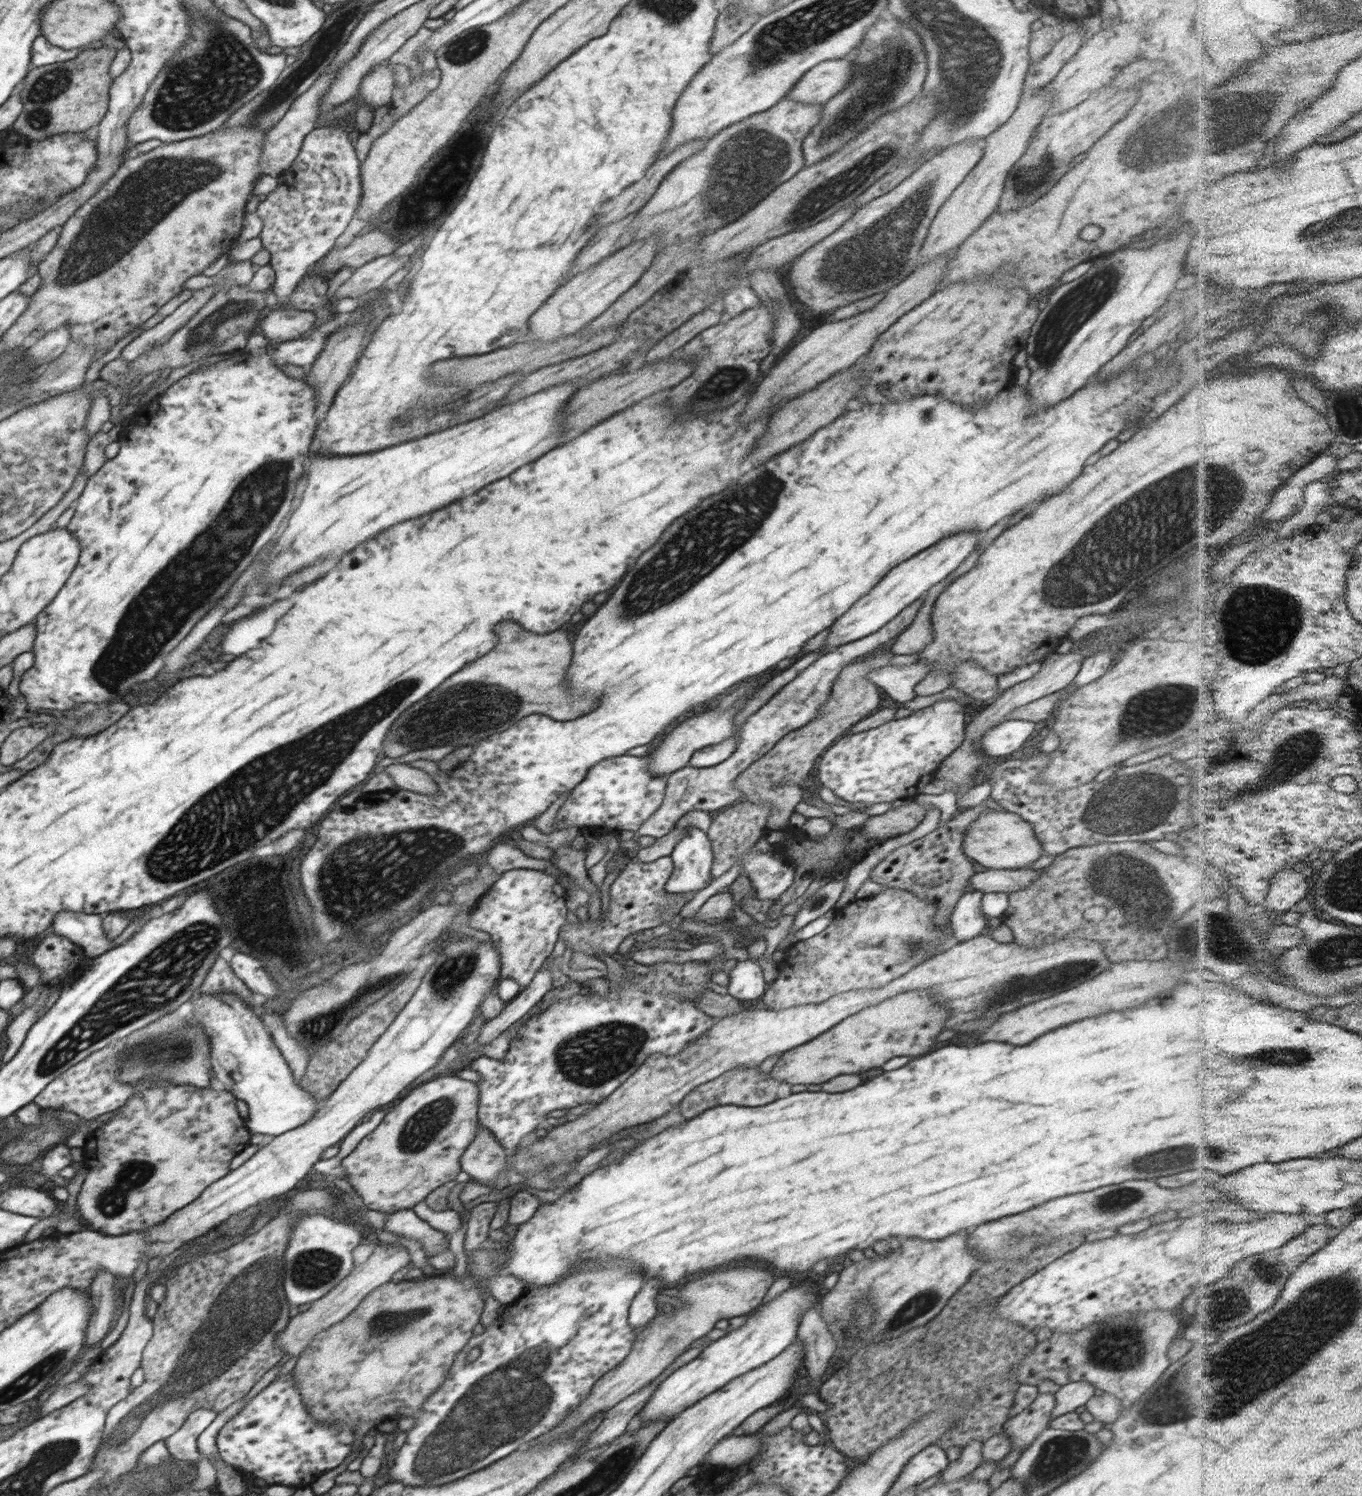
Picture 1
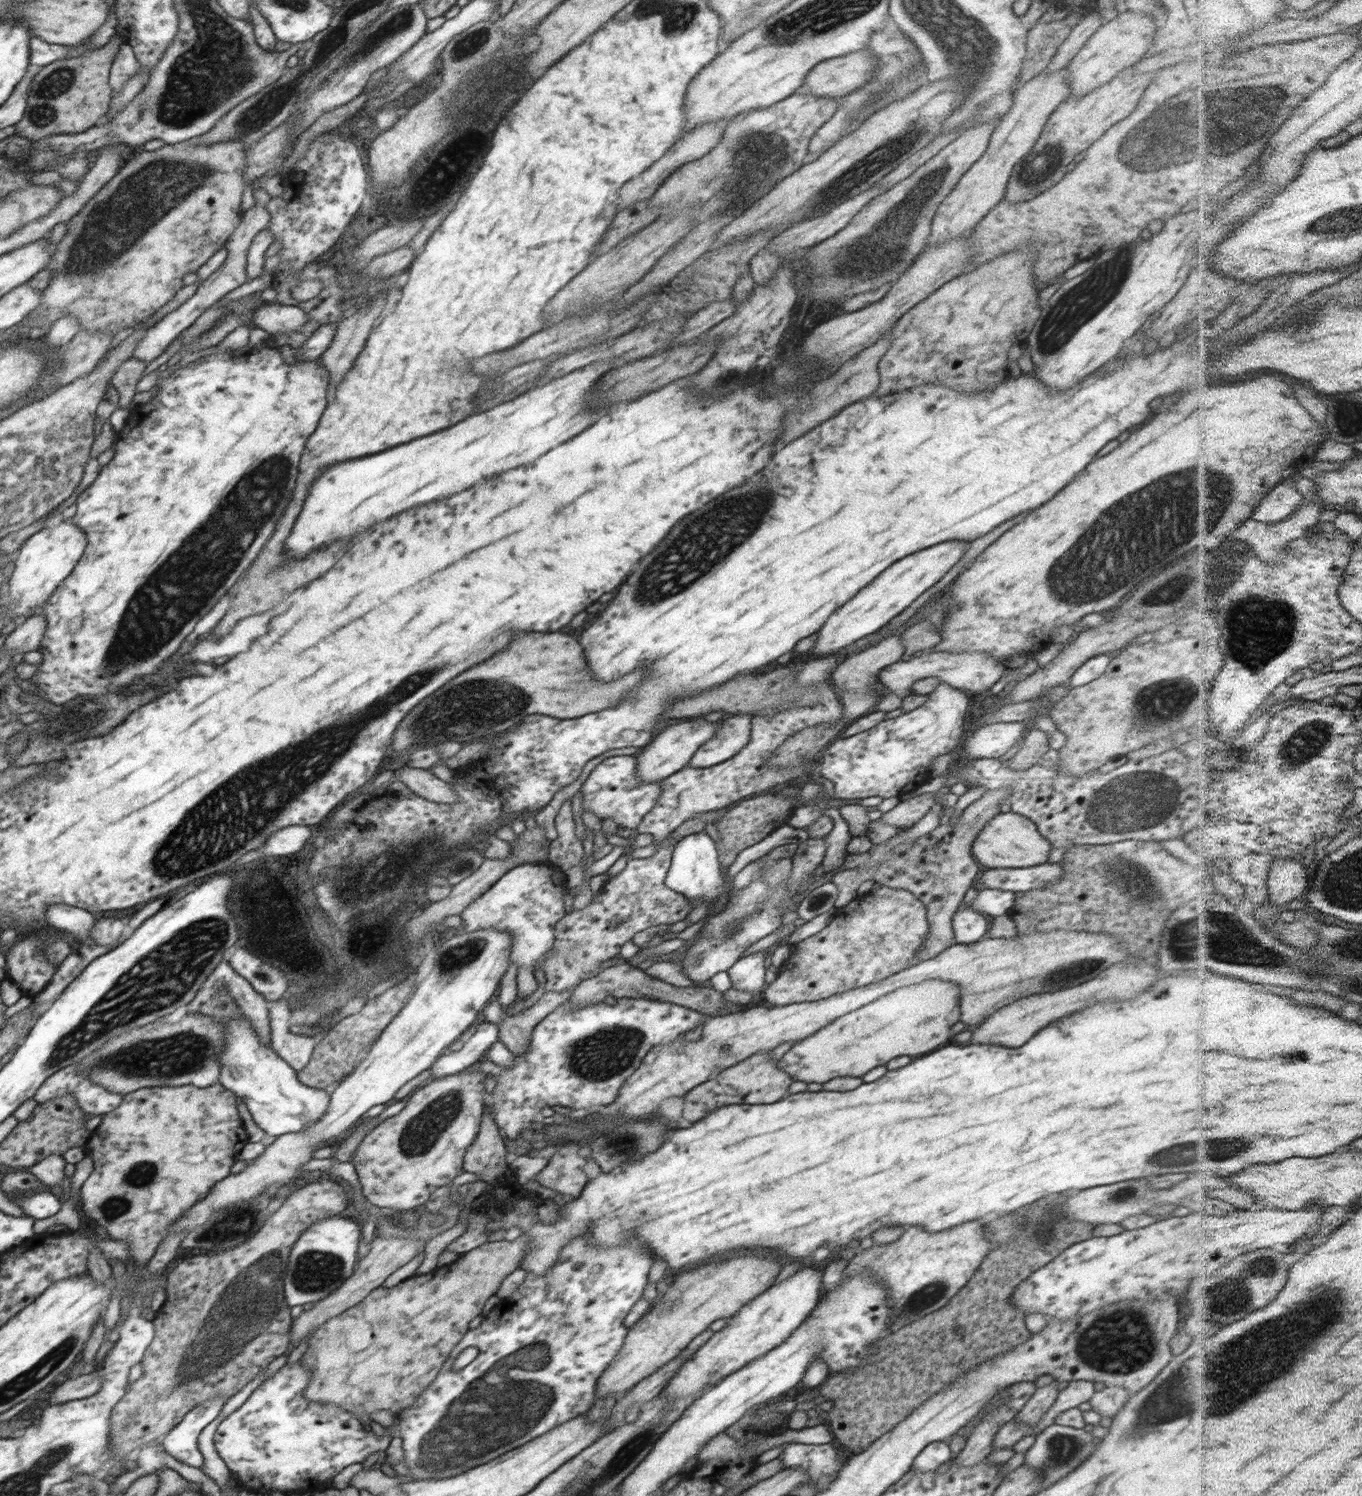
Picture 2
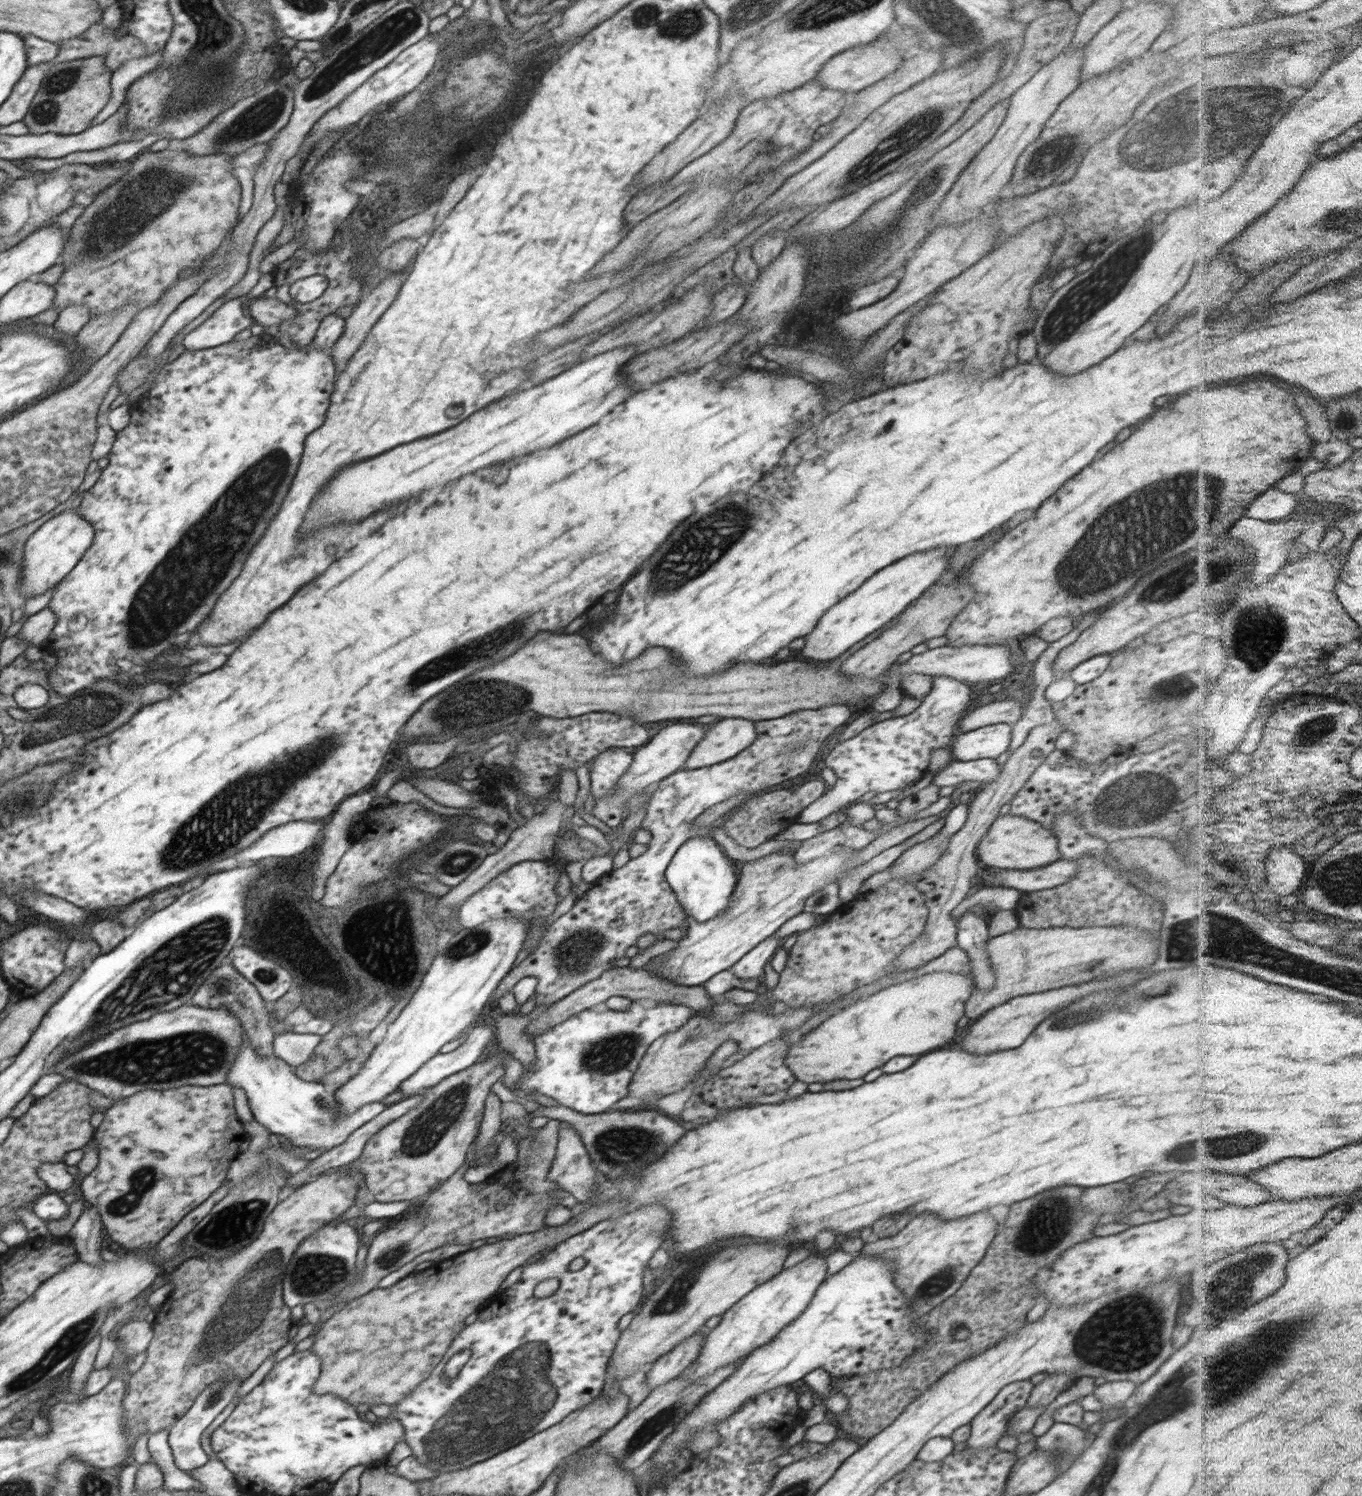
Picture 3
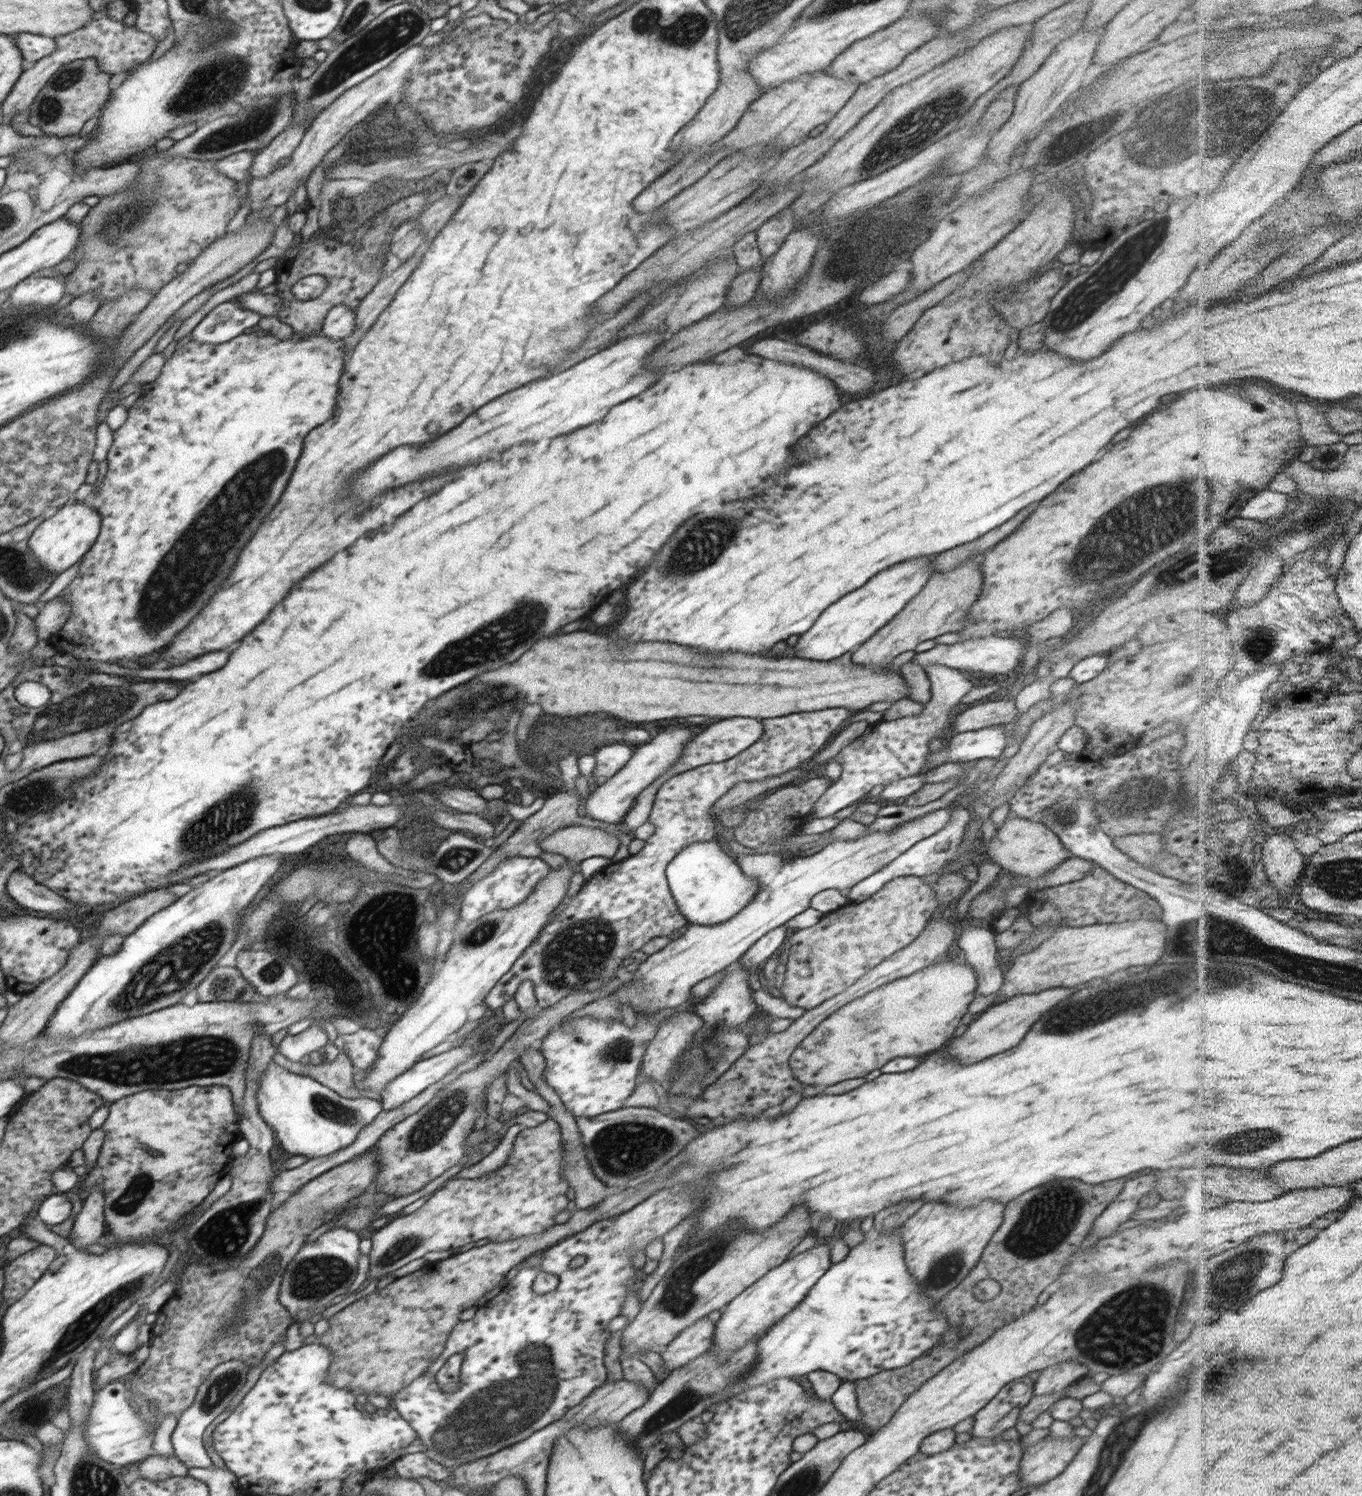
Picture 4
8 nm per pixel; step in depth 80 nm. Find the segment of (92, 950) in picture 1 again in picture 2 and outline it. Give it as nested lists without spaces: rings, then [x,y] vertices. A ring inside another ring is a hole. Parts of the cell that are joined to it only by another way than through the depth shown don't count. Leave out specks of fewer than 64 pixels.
[[[64,904],[46,906],[46,908],[47,921],[54,928],[70,932],[81,944],[96,943],[92,938],[91,930],[98,920],[92,916],[91,912],[74,906],[64,906]]]

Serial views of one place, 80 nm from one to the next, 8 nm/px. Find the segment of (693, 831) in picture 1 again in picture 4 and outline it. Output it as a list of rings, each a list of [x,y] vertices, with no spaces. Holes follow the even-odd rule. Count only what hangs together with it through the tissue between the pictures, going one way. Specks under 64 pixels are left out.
[[[696,841],[685,846],[668,864],[665,870],[669,889],[677,902],[680,914],[688,924],[712,926],[732,918],[749,900],[753,899],[757,889],[757,880],[746,876],[734,856],[729,856],[714,841]]]

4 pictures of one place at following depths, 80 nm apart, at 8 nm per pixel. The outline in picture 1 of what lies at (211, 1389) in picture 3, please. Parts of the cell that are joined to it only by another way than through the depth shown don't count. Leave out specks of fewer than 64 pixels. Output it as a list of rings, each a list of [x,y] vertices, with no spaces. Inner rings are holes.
[[[196,1409],[188,1415],[178,1432],[164,1440],[173,1460],[196,1466],[200,1459],[198,1437],[212,1424],[217,1413],[215,1409]]]

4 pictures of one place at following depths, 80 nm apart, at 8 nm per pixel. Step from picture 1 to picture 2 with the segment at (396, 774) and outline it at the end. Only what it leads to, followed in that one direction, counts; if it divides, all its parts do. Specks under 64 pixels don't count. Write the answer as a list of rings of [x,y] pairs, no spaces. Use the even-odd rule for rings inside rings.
[[[404,767],[400,770],[400,782],[415,795],[437,803],[452,804],[458,800],[453,785],[438,779],[434,773],[418,768]]]

